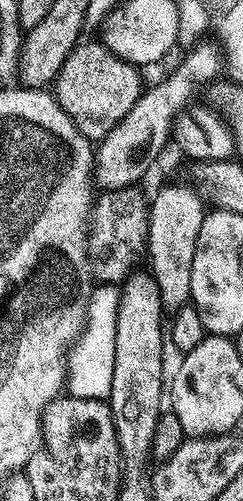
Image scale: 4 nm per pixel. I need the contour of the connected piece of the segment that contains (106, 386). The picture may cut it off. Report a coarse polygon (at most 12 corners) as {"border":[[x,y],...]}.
{"border":[[92,287],[87,318],[95,337],[67,350],[65,388],[107,400],[113,382],[119,288]]}

